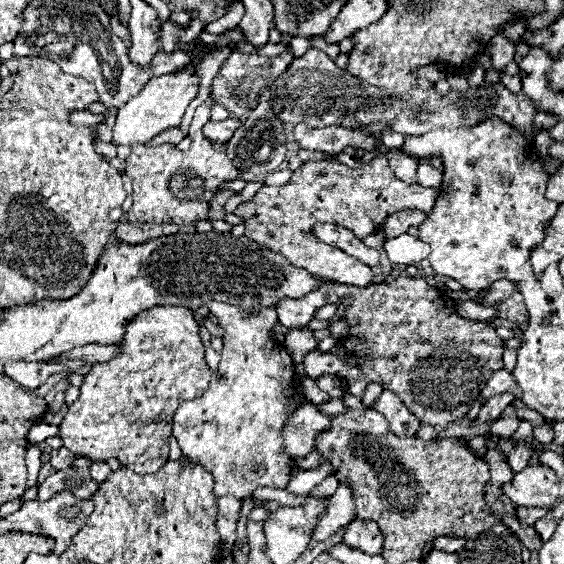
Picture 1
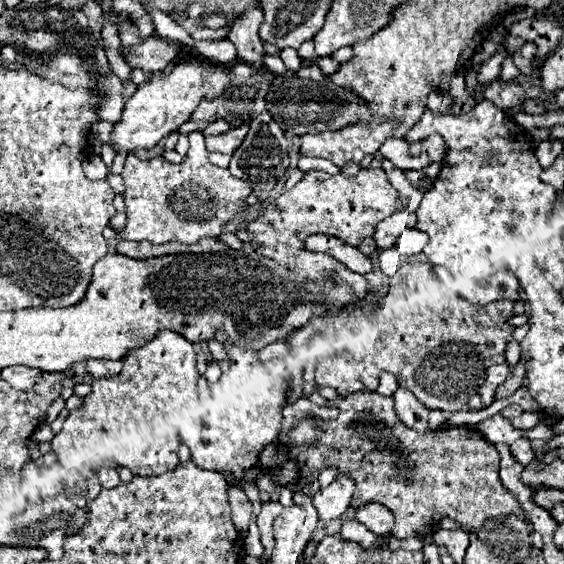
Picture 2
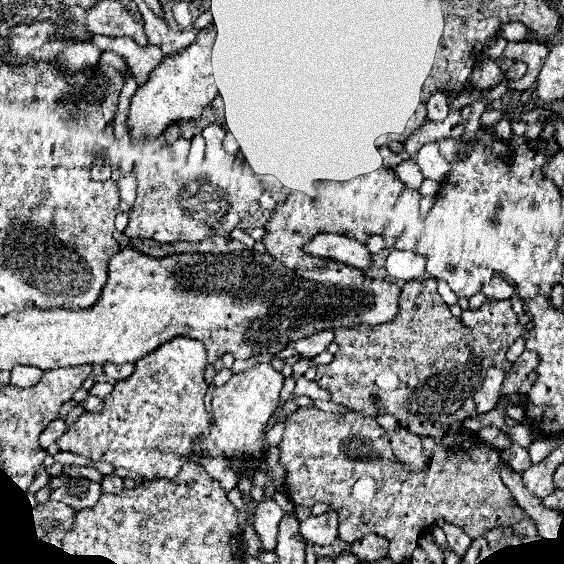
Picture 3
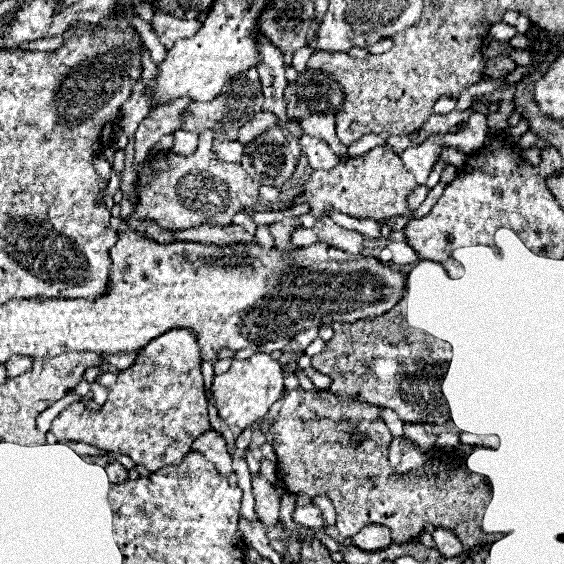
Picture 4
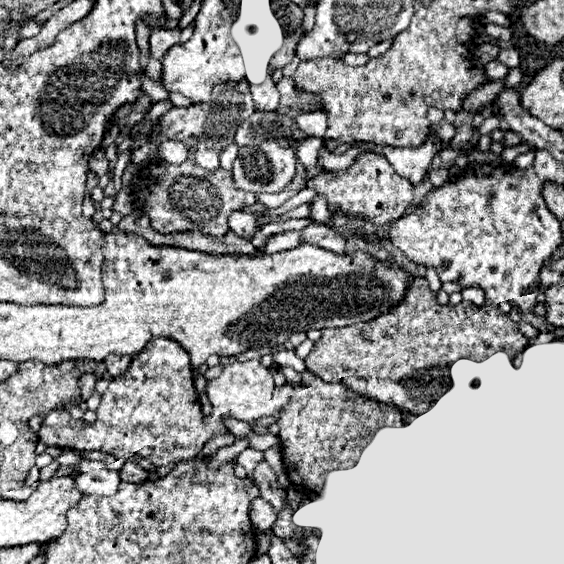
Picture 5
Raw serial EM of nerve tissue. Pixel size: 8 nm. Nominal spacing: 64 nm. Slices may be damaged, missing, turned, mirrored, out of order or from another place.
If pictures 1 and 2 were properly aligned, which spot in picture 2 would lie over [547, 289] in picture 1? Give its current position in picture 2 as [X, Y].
[549, 273]

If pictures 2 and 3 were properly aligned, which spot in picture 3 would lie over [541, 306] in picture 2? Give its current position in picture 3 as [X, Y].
[541, 308]

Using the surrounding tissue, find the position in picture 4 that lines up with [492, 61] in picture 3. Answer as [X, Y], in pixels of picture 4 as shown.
[500, 50]

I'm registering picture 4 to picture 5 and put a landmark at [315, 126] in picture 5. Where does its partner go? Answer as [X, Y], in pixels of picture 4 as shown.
[324, 123]

